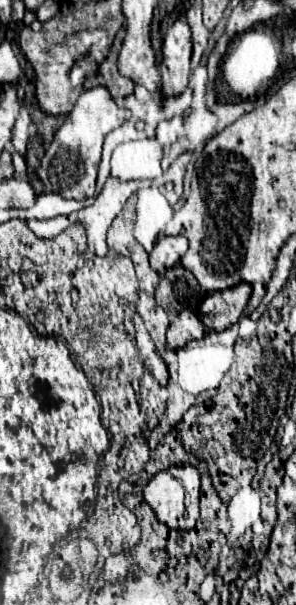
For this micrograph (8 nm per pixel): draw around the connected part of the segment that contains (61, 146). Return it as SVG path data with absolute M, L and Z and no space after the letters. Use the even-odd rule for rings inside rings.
M97 86L79 96L73 110L67 114L63 126L57 130L51 146L47 148L37 170L47 192L55 192L67 200L85 200L95 192L97 166L101 160L101 146L105 134L119 128L129 118L129 112L119 108L107 88Z

